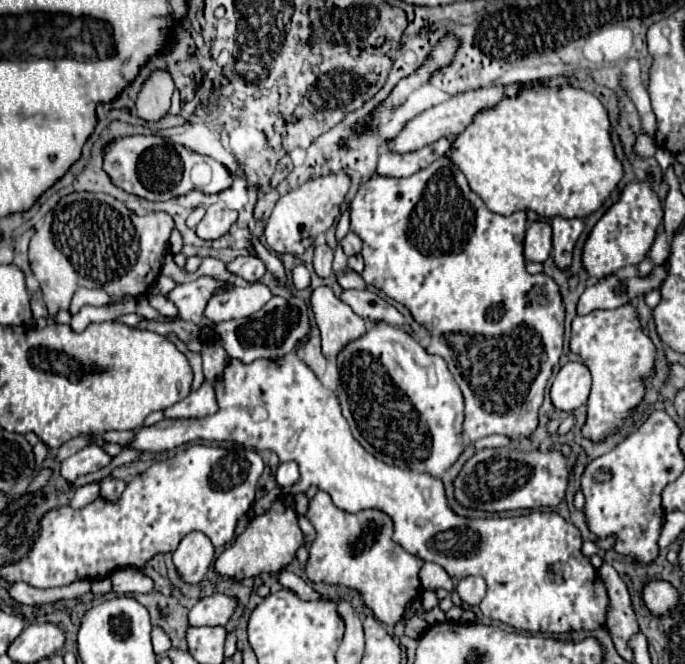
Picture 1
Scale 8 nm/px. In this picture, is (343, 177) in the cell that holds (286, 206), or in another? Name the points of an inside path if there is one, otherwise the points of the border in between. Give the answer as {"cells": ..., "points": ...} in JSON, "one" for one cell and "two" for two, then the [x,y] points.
{"cells":"one","points":[[316,192]]}

